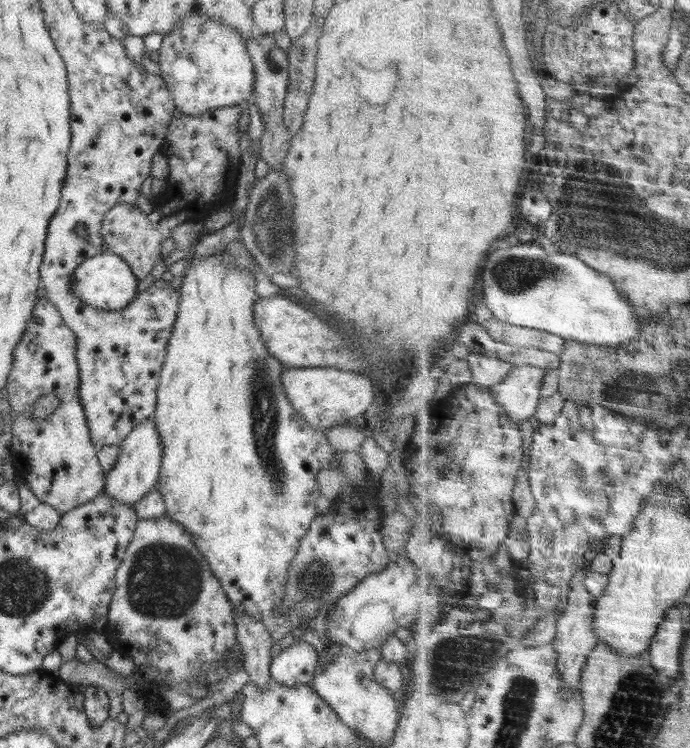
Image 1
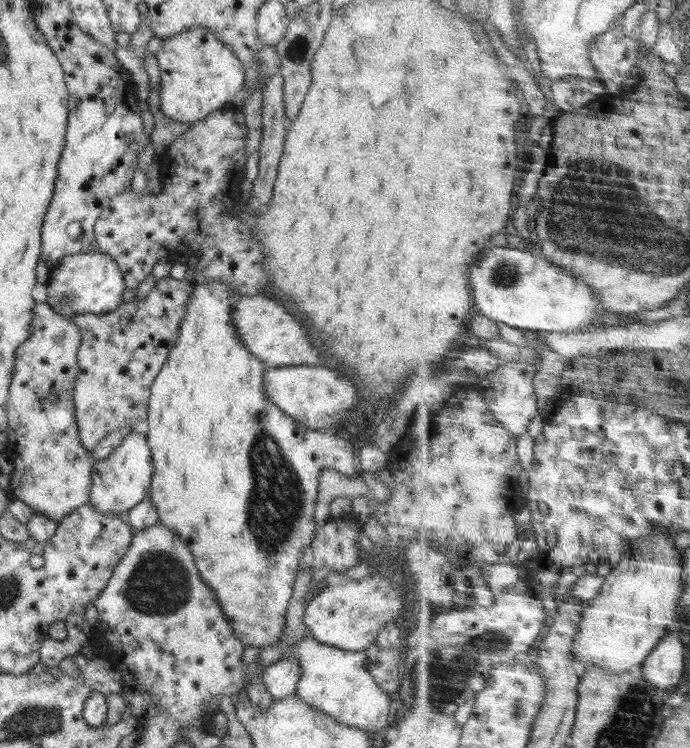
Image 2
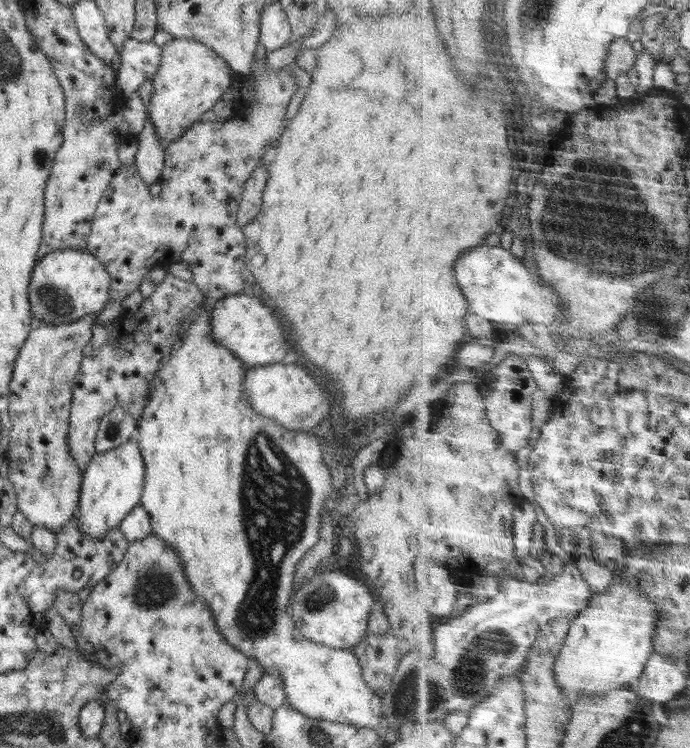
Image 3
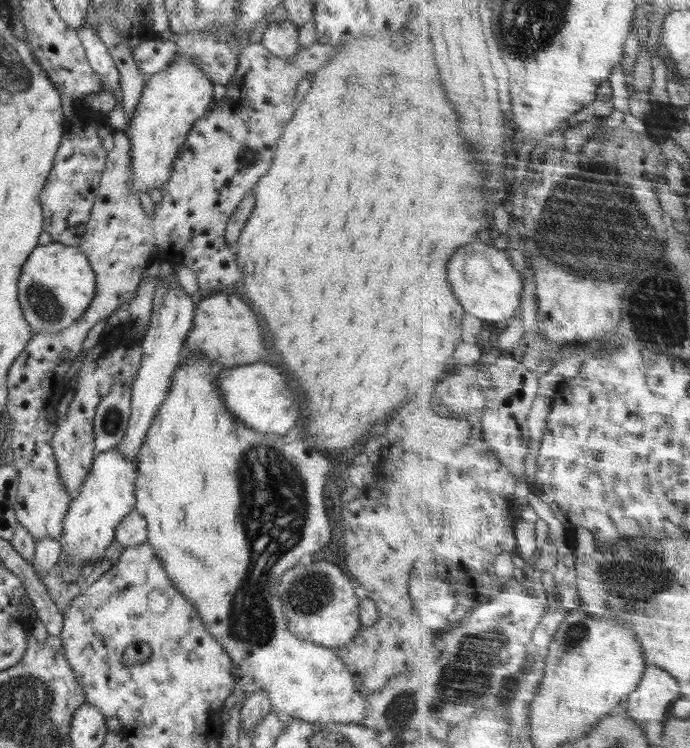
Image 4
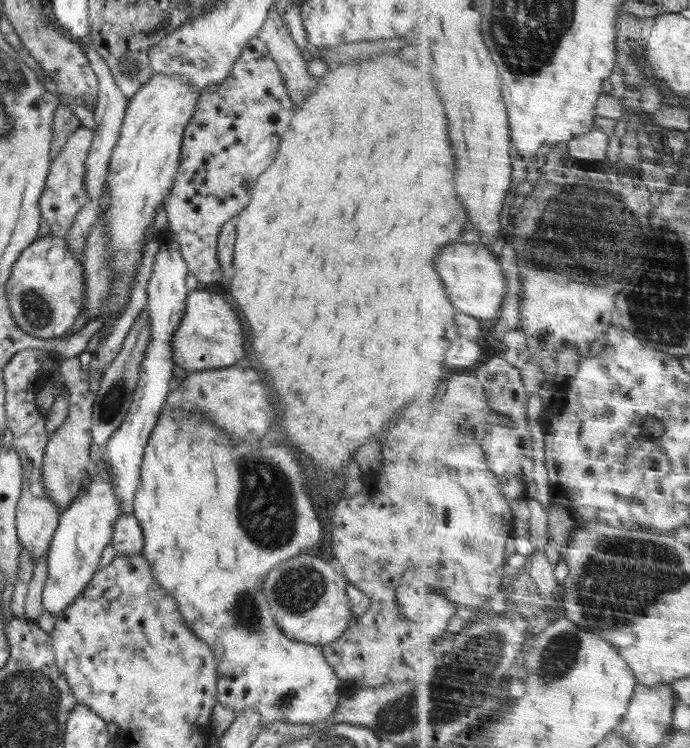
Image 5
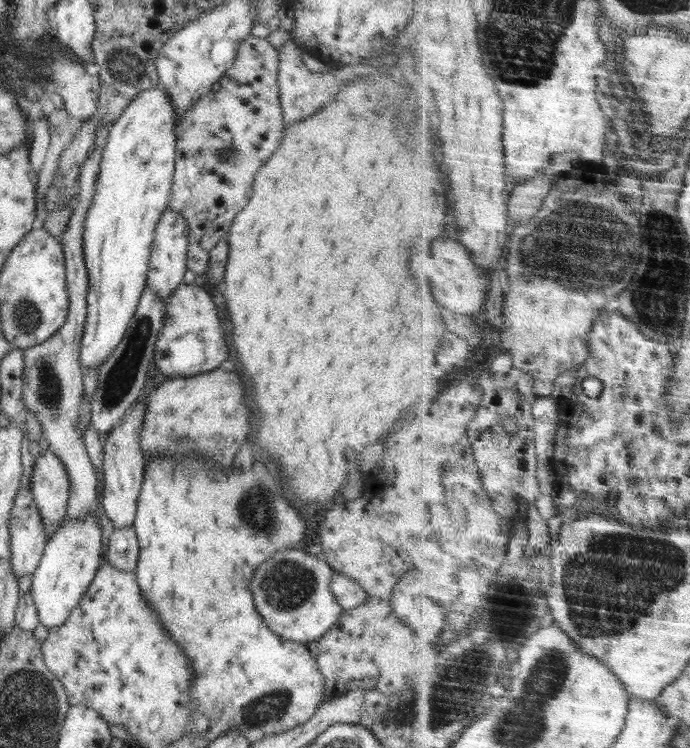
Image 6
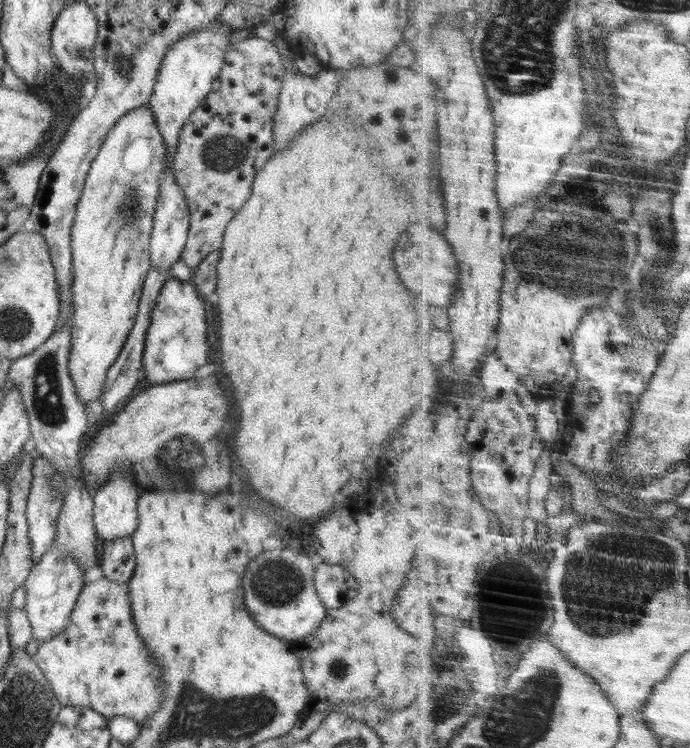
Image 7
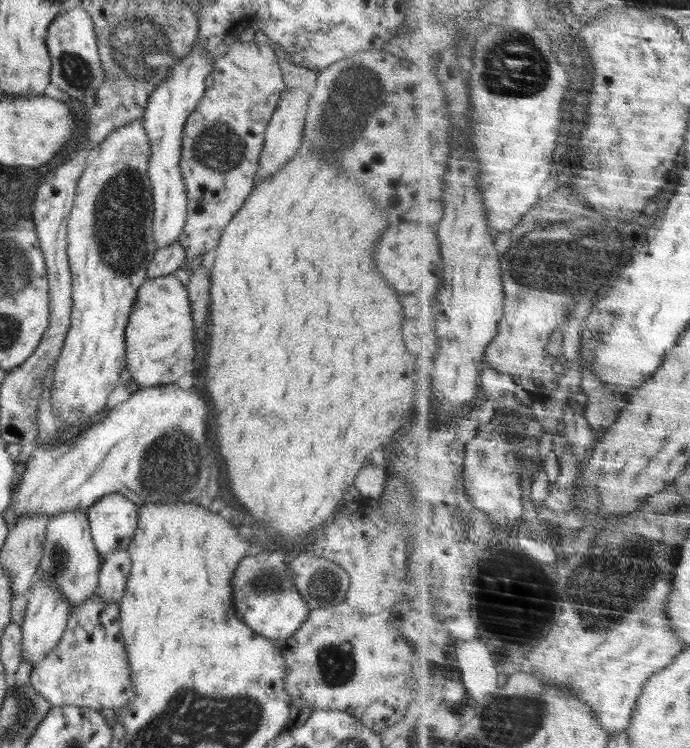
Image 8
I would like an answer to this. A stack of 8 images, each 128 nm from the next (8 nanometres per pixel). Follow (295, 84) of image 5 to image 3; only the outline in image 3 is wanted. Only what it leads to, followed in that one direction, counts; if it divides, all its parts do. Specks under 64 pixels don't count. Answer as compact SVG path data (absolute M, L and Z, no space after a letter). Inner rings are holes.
M268 2L260 17L260 44L268 50L279 49L288 44L290 35L292 35L291 26L280 2Z

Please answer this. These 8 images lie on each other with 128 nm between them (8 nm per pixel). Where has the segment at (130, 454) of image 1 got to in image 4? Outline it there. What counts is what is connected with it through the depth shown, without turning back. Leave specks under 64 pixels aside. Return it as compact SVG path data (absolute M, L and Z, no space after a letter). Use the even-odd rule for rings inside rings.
M118 449L96 452L90 471L76 498L71 499L62 524L62 554L54 570L66 583L76 583L81 570L90 561L104 555L106 548L115 539L115 530L122 518L135 509L136 476L137 461L124 457Z

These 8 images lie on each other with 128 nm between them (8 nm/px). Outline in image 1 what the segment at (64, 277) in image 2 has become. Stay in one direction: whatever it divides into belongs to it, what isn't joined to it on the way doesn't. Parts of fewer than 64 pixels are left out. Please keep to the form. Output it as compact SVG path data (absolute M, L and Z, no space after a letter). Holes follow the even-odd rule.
M112 252L92 256L80 266L76 266L72 289L80 301L96 309L125 310L138 293L138 277L132 273L130 265L124 259Z

